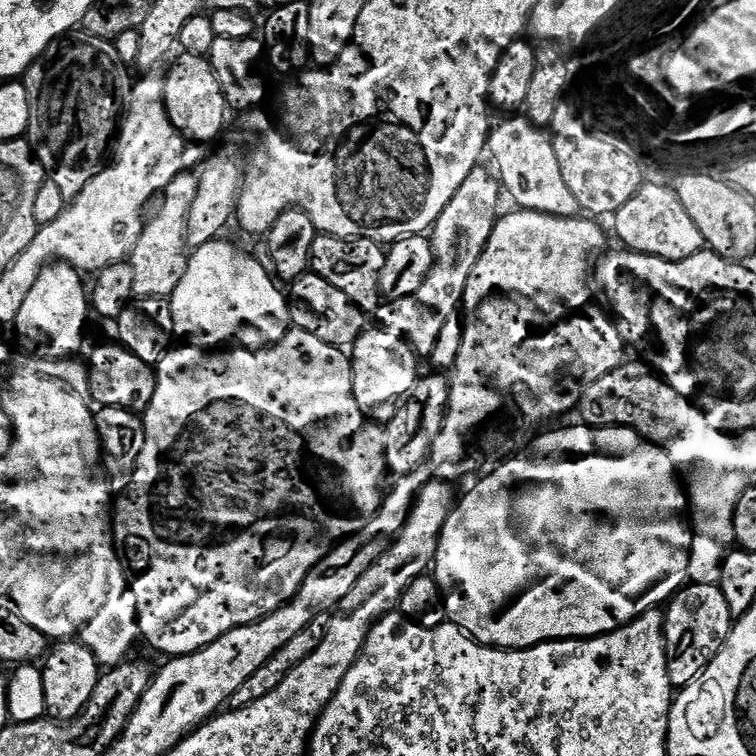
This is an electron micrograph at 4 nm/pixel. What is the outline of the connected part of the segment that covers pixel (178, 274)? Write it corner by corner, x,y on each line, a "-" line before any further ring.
195,171
179,172
159,193
156,213
147,217
142,234
138,242
134,242
134,250
130,263
134,270
134,297
170,298
174,290
178,290
178,282
182,282
182,274
186,274
186,266
190,255
190,246
186,242
186,218
190,212
190,205
198,194
198,175

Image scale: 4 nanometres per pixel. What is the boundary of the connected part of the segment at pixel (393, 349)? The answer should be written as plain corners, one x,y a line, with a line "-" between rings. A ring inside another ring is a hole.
369,327
350,349
352,361
352,385
354,402
364,412
365,417
380,422
396,412
396,403
411,390
418,379
416,363
418,357
412,345
387,328

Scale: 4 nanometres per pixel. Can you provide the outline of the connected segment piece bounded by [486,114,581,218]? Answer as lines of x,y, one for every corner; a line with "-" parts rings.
512,114
509,120
493,127
488,134
487,155
492,155
494,171
503,191
512,195
517,209
525,212
541,212
551,216
570,218
581,215
578,198
574,198
570,186
562,178
562,169
558,167
558,154
554,154
552,137
543,128
531,124
520,114

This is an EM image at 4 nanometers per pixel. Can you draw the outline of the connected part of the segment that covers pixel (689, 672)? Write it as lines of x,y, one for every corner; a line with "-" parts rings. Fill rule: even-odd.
689,583
668,601
664,612
664,641
673,689
685,688
708,669
732,633
733,623
734,617
730,614
730,606
726,606
726,596
719,584

